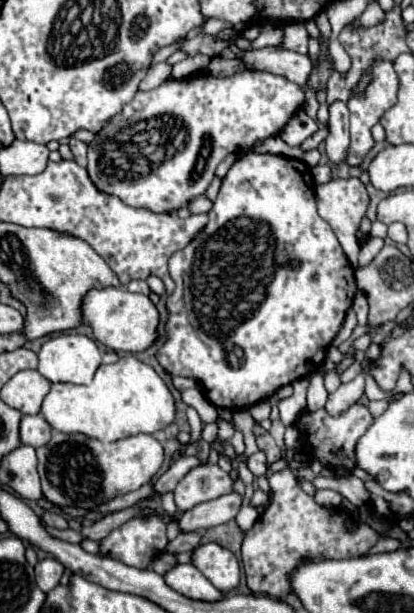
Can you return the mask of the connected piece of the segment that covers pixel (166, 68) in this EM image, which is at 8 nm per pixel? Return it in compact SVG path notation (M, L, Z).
M156 63L150 67L148 75L144 77L144 81L138 85L140 91L150 91L154 87L158 87L166 77L170 75L170 65L168 63Z

